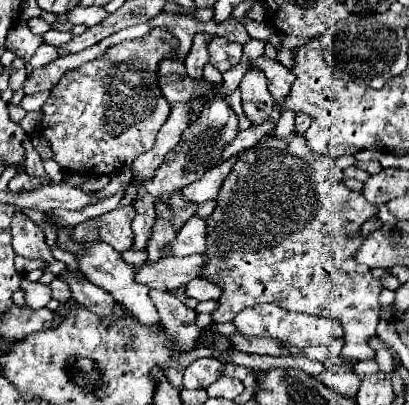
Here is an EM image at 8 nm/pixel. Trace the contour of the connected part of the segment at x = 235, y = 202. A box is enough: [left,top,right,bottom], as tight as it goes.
[201,132,383,360]

